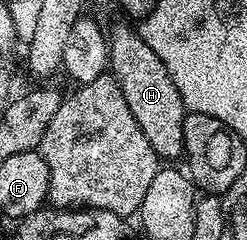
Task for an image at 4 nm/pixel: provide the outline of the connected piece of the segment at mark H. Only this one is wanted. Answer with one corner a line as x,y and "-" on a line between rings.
115,25
111,31
109,29
107,59
109,72
112,77
117,79
117,83
121,87
121,95
125,95
125,103
129,103
129,111
133,111
133,119
137,119
137,127
141,127
141,131
145,131
145,139
149,139
149,147
153,147
155,154
161,159
182,158
184,156
183,118
185,116
183,100
177,91
177,83
173,83
169,71
165,71
165,63
161,63
161,59
157,59
153,47
149,47
145,43
138,28
132,27
130,29
127,25

